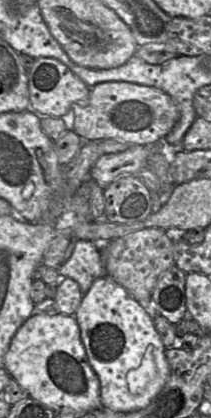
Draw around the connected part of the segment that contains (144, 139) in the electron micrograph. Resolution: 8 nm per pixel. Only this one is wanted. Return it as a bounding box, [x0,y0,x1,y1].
[72,82,179,146]

